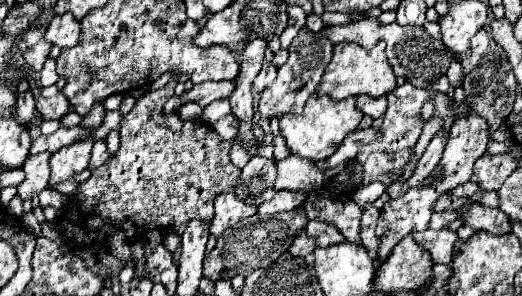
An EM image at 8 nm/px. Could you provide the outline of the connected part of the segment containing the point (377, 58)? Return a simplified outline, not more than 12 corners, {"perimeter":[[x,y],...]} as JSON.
{"perimeter":[[341,42],[317,96],[385,96],[395,74],[385,42]]}

